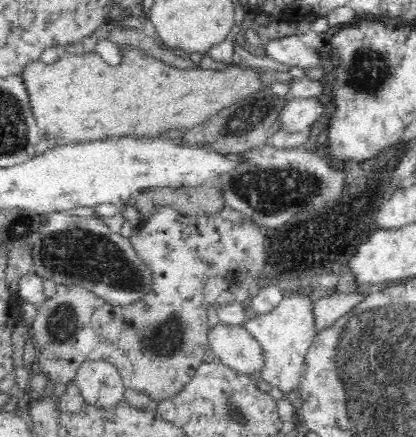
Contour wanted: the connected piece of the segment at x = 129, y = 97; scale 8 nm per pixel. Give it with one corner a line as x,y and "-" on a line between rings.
133,45
122,46
121,53
123,54
123,59
119,65
109,65
107,64
95,51
92,53
85,53
79,49
78,53
71,54
69,57
61,57
58,61
54,63
43,63
40,60
34,60
33,63
27,65
27,67
22,71
21,76
24,79
27,91
29,92
31,111
35,120
37,121
37,126
39,126
42,132
41,137
48,139
54,144
71,144
79,143
80,141
87,142
93,140
104,140
109,137
117,137
117,135
160,135
167,134
170,129
179,129
186,131
192,129
194,126
201,126
207,122
213,115
216,115
218,111
230,108
232,105
238,103
242,99
247,99
254,93
260,92
263,89
263,83
261,83
261,71
253,71
252,69
241,69
239,64
229,65
225,64
225,69
221,71
213,71
213,69
202,69
199,66
197,69
177,69
177,67
171,67
167,63
158,60
157,58
151,57
149,53
133,47

